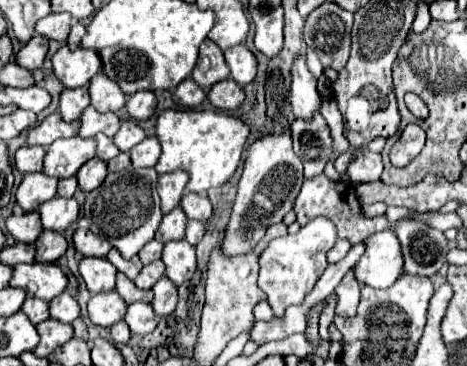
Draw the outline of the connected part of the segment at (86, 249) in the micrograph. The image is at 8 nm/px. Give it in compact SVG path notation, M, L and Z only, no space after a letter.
M76 228L74 236L72 236L72 244L74 244L74 250L76 250L76 258L106 256L108 250L112 248L106 240L98 238L90 230L82 230L82 228Z

